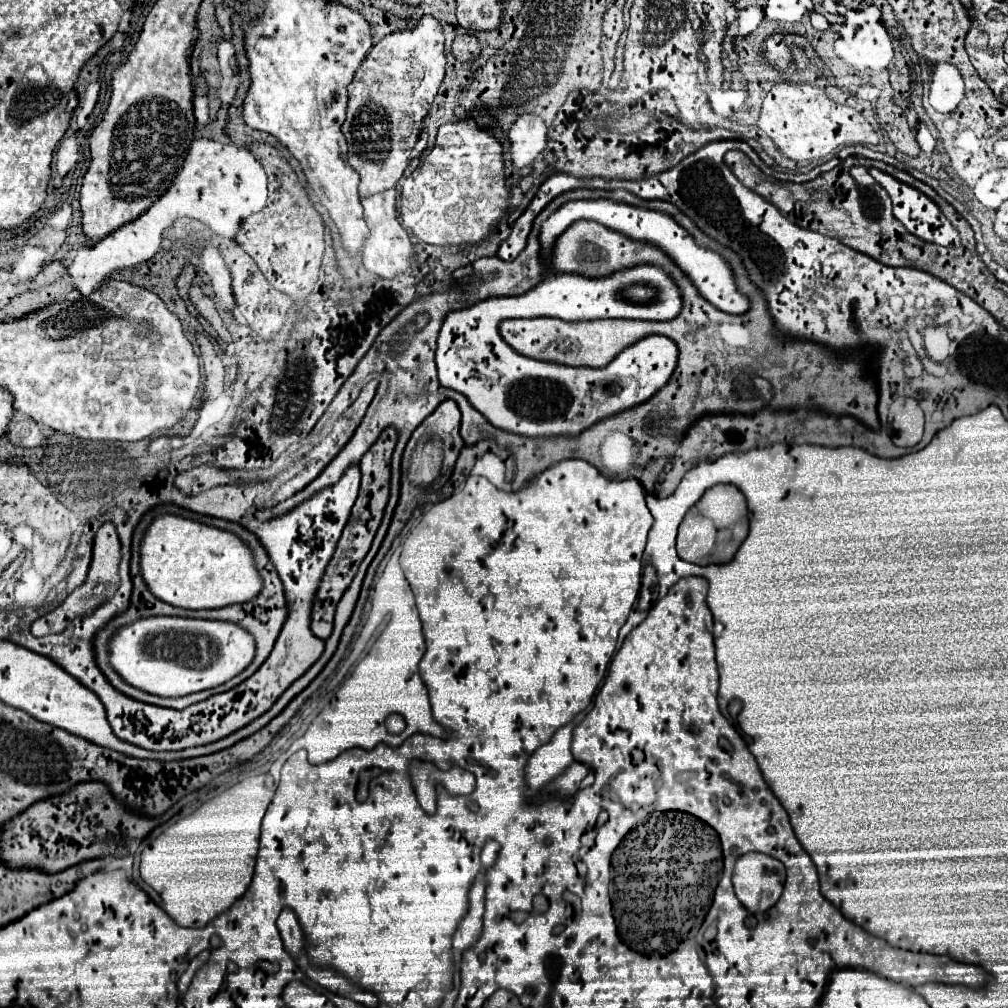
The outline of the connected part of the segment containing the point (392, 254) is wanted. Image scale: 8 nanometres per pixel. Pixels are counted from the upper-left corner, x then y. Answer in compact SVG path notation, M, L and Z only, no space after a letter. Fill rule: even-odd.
M387 189L383 193L375 193L375 195L361 199L363 209L365 209L365 223L369 227L369 235L361 249L363 265L367 271L371 271L383 279L393 279L397 273L405 271L411 265L411 257L413 257L413 247L411 247L409 235L397 219L397 207L395 207L397 199L395 197L397 197L395 189Z

